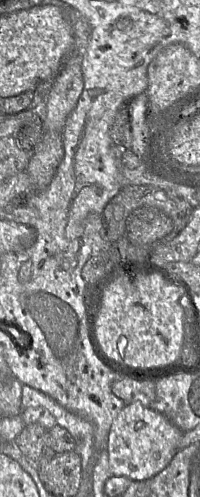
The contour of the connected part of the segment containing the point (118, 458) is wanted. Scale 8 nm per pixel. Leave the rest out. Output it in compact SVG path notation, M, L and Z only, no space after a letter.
M140 402L126 404L114 419L108 434L106 451L111 473L132 481L154 477L167 467L180 449L183 432L150 406Z

